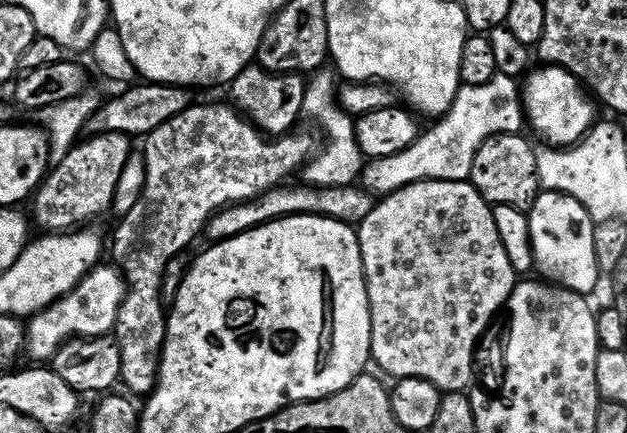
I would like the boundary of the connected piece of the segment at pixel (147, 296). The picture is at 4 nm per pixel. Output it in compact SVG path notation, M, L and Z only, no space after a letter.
M192 104L185 112L181 112L181 116L173 116L169 124L161 124L161 128L146 135L147 147L141 154L141 161L147 169L145 188L141 192L141 200L137 200L131 211L118 219L115 243L109 246L109 254L115 257L114 265L121 271L123 281L127 284L127 295L115 321L113 338L120 348L121 382L132 390L132 395L149 396L155 391L155 382L159 378L159 360L167 339L169 317L163 301L163 277L169 260L180 257L183 249L198 234L200 237L206 231L207 221L223 207L236 206L238 202L254 202L265 192L294 179L291 177L294 174L296 177L317 154L313 135L292 132L272 140L240 114L234 105L226 105Z

